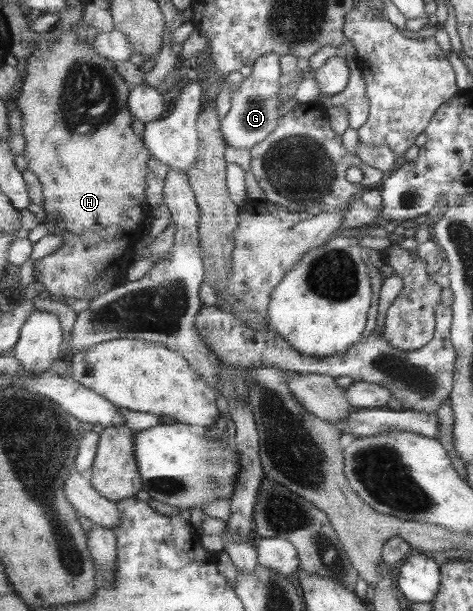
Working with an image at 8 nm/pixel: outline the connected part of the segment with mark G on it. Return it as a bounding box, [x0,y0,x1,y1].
[221,54,284,151]

